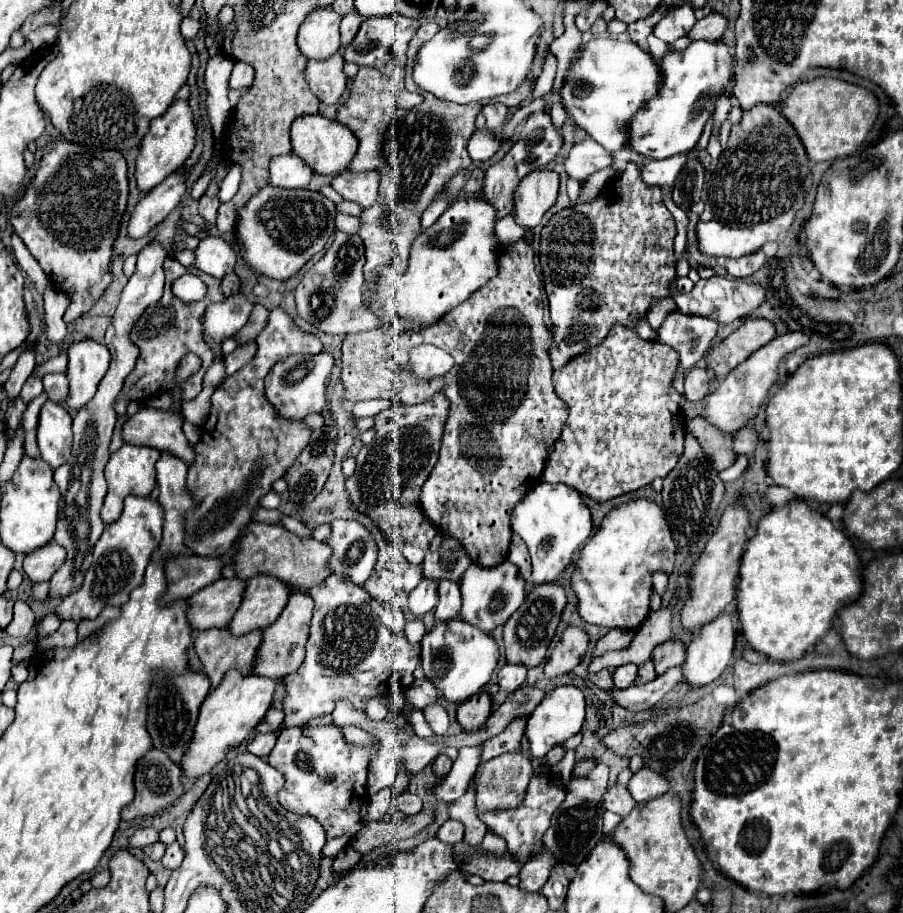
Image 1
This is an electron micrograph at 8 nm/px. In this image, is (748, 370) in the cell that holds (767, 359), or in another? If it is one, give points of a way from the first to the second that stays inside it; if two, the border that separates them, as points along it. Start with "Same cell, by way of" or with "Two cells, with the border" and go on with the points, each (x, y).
Same cell, by way of (757, 368)

